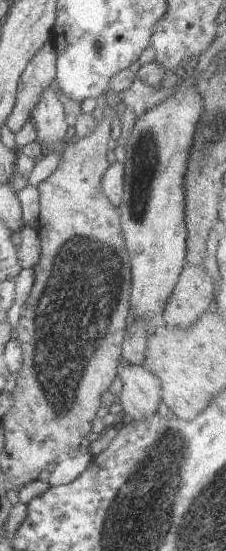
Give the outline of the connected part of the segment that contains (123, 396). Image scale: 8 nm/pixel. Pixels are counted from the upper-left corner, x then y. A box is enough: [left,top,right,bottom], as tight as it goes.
[118,359,163,420]

